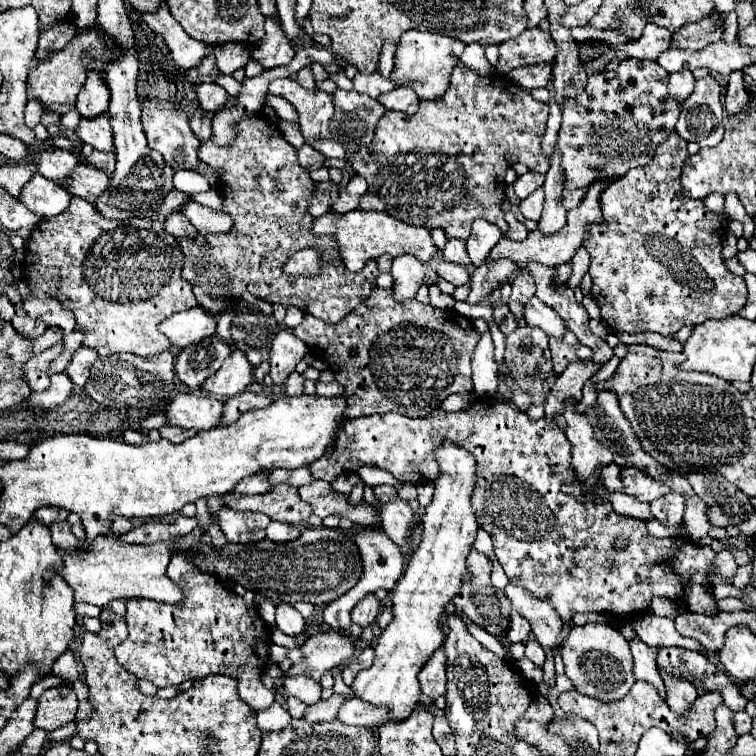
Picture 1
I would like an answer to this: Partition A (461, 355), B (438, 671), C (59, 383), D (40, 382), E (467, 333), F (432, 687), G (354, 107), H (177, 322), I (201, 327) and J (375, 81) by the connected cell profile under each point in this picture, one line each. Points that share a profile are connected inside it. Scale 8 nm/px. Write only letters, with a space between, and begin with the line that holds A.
A E
B F
C
D
G
H I
J

